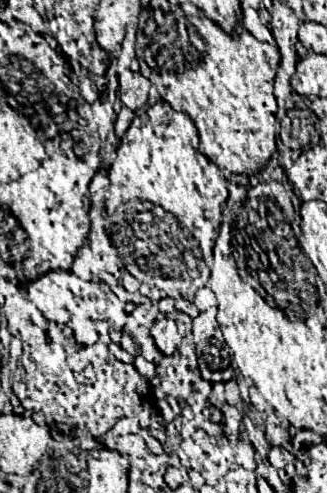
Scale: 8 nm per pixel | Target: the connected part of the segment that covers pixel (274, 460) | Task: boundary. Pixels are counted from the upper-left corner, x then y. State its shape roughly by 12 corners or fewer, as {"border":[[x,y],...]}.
{"border":[[280,447],[268,451],[268,461],[274,469],[284,467],[292,461],[288,449],[284,453]]}

